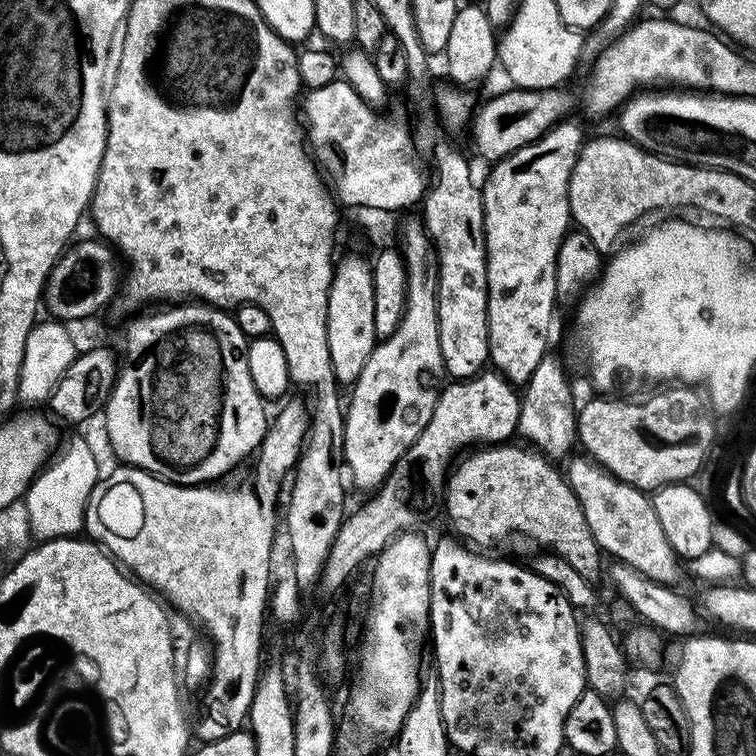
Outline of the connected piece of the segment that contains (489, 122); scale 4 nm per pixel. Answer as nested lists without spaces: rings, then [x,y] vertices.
[[[513,87],[509,89],[490,99],[481,109],[479,107],[470,124],[475,148],[490,164],[503,160],[522,146],[536,141],[553,125],[565,119],[574,106],[571,94],[563,87],[539,89]]]

